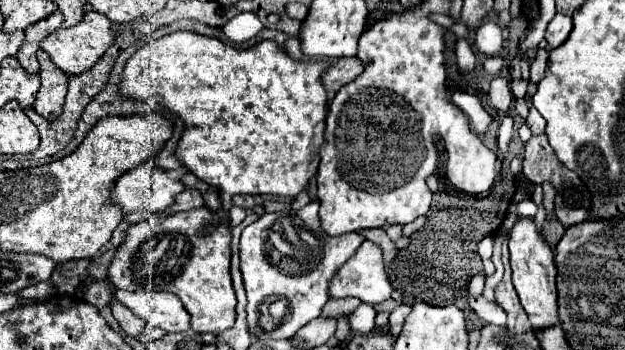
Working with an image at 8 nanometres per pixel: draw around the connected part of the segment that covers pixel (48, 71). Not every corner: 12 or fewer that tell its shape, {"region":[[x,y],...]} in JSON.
{"region":[[37,51],[41,89],[33,109],[47,121],[63,111],[69,77]]}

